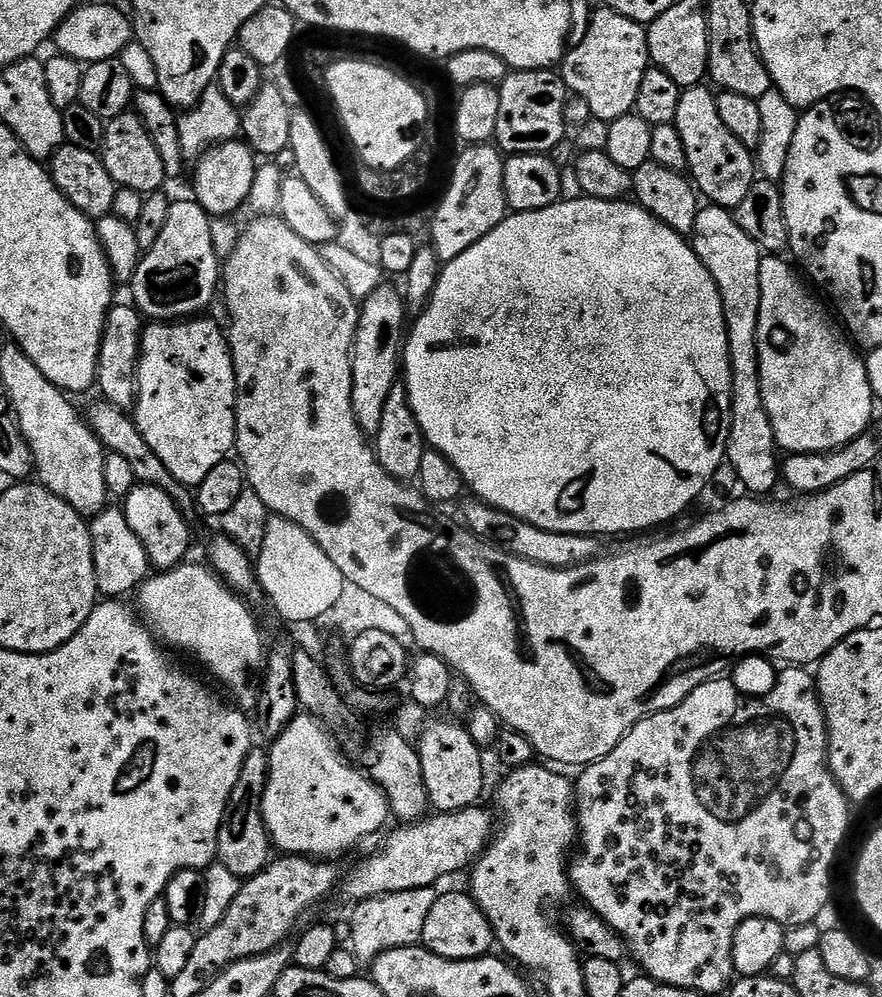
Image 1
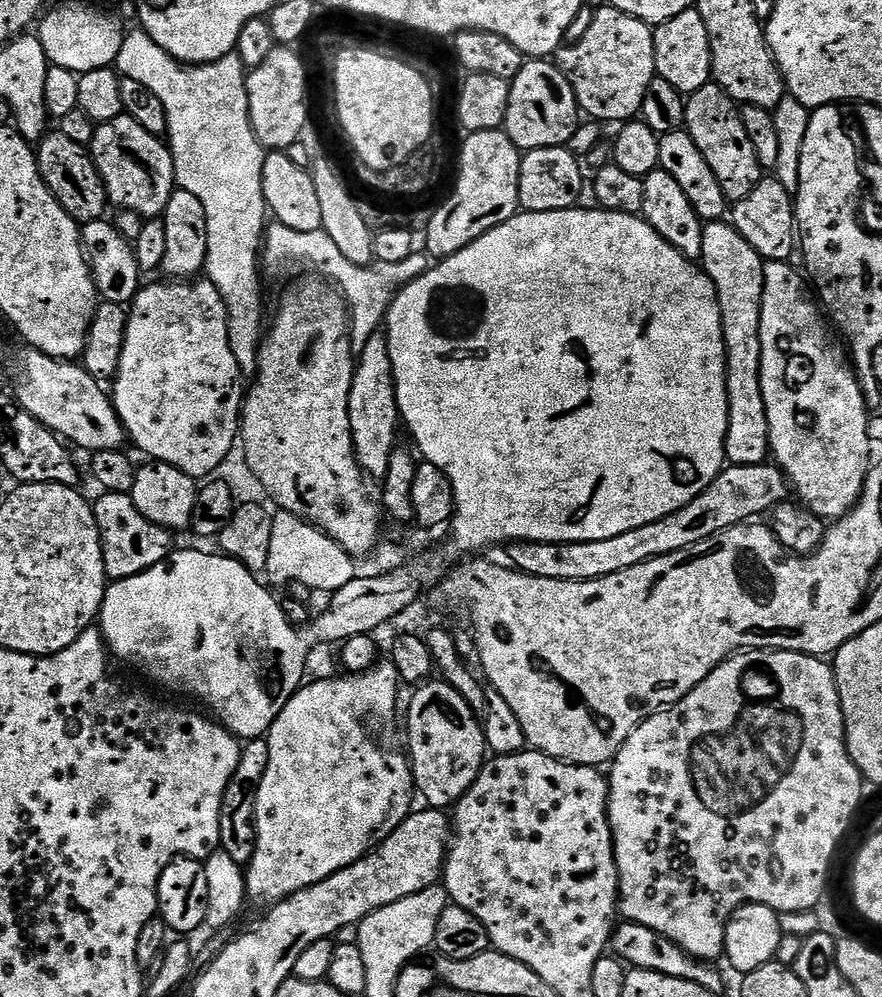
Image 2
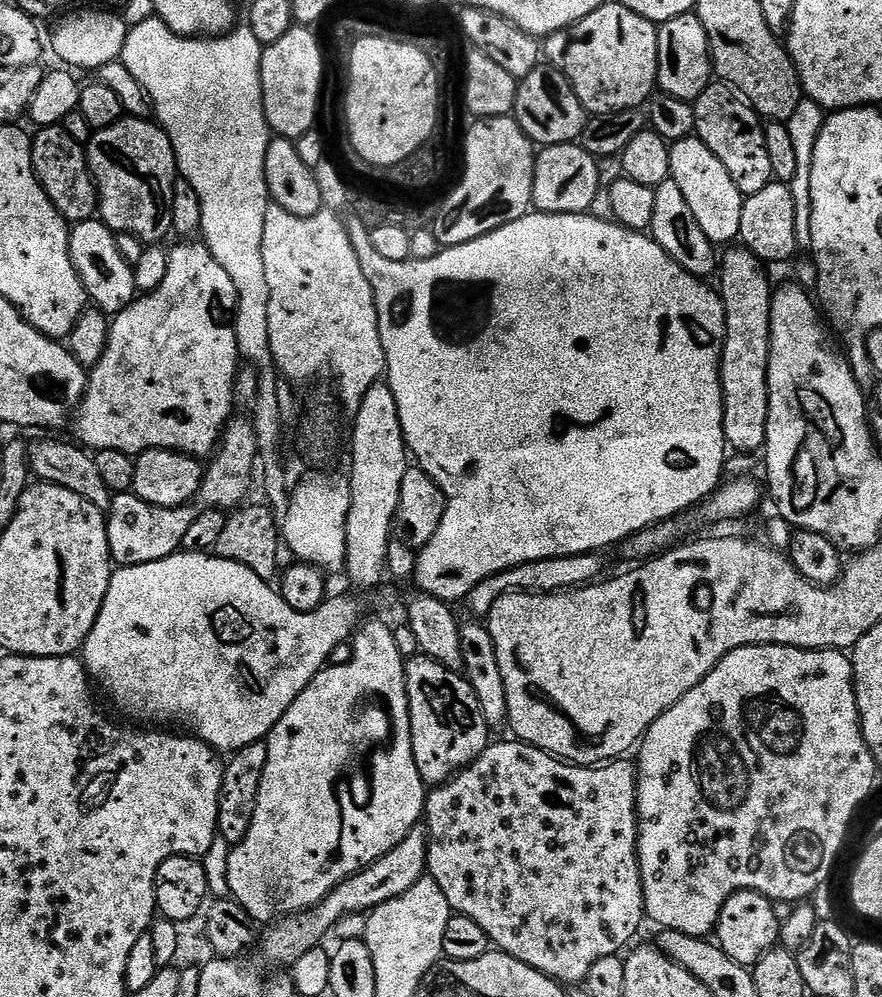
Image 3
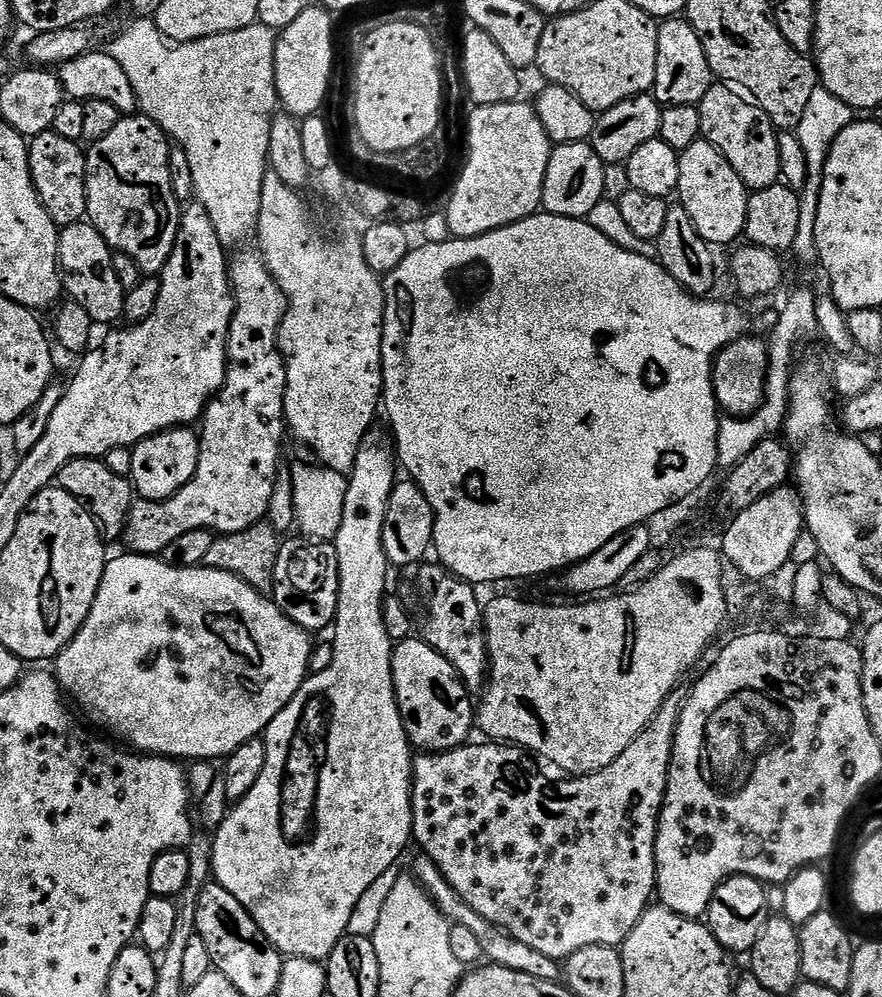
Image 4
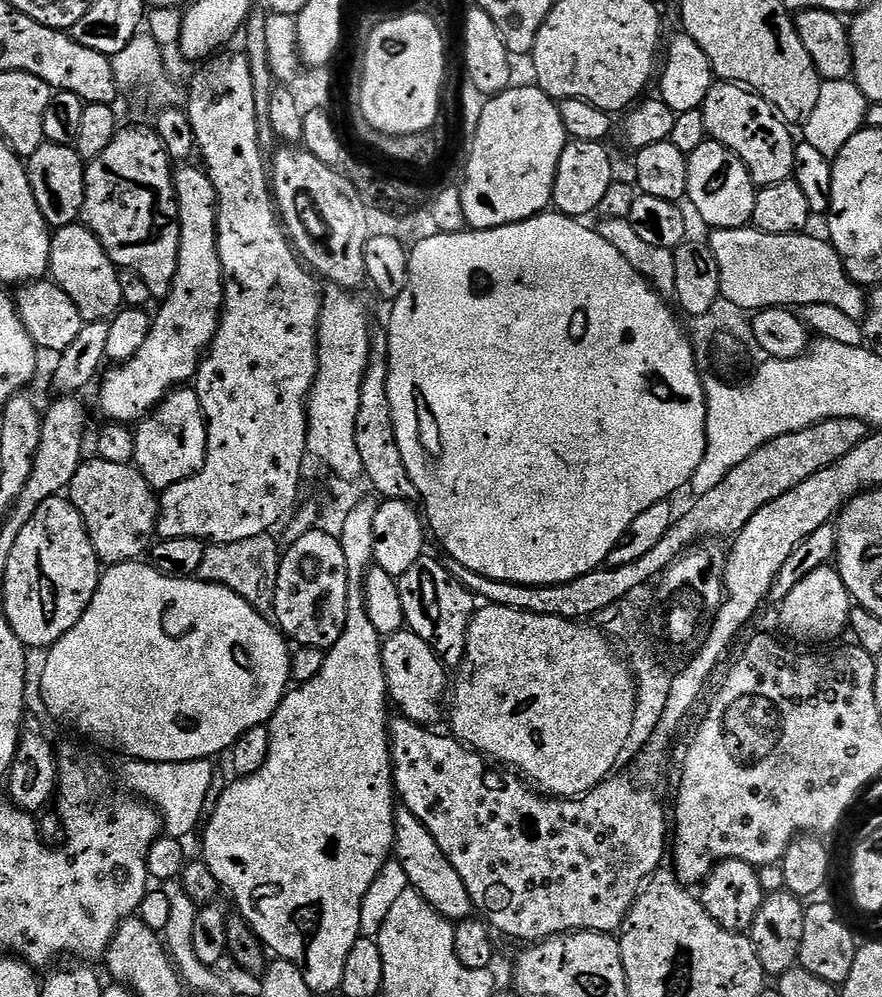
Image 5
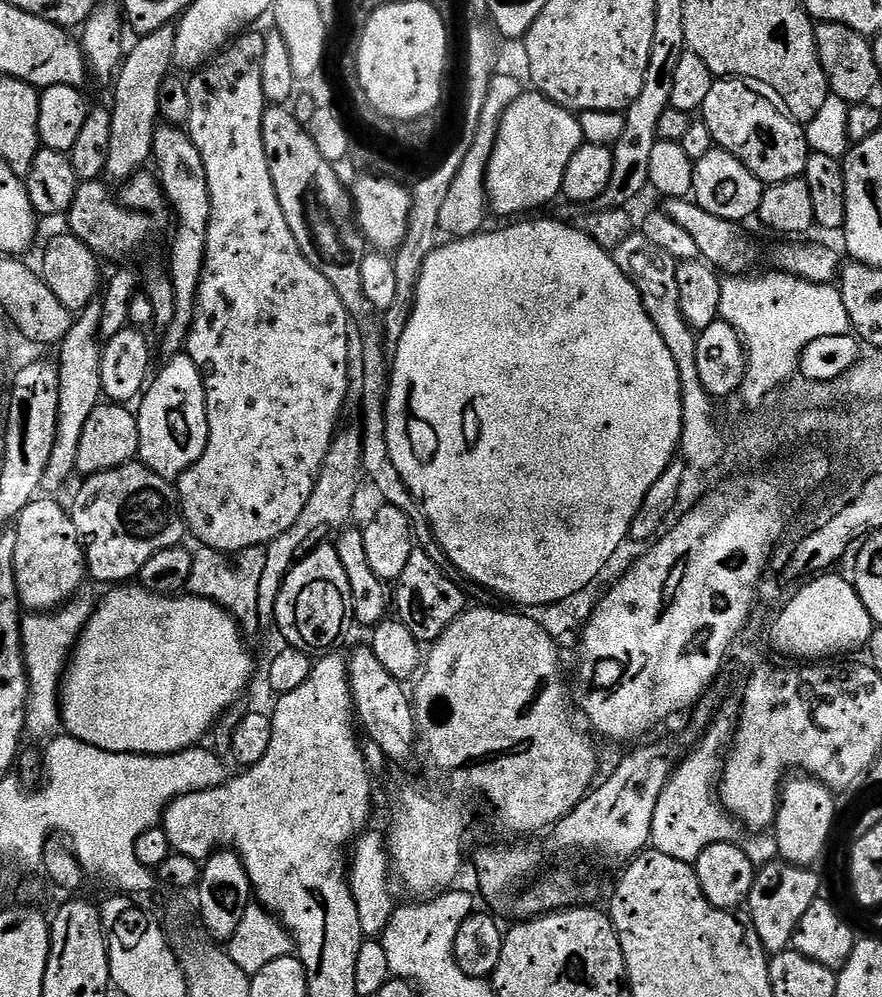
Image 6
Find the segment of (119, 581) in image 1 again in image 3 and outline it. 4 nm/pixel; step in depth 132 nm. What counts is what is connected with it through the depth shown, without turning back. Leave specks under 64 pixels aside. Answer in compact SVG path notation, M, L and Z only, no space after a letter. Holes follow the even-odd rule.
M233 418L228 421L228 427L210 463L205 467L204 481L194 503L189 502L177 508L159 508L150 502L142 502L142 498L138 498L133 491L113 495L112 504L106 509L108 545L113 565L129 568L173 556L183 549L186 534L190 526L194 526L194 518L198 518L201 510L235 510L249 499L248 487L252 484L252 467L255 469L258 464L258 453L256 435L247 419Z

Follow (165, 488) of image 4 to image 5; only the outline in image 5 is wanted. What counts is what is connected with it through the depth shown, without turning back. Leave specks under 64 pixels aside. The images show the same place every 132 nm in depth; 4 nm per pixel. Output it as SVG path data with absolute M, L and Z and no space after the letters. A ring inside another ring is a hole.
M181 386L169 392L163 402L139 421L135 434L135 467L154 490L163 490L189 480L204 469L208 453L208 422L195 387Z

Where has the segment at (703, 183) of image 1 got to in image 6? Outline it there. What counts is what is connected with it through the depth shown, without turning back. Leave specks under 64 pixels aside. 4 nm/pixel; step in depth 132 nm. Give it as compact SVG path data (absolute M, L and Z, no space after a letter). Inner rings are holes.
M735 78L713 79L710 94L706 94L702 109L702 122L710 130L713 145L734 154L734 158L738 158L738 162L742 162L742 166L746 166L750 174L758 177L761 184L767 186L803 177L810 155L808 139L804 133L805 125L799 124L793 116L788 115L774 99L772 91L762 86L762 82Z

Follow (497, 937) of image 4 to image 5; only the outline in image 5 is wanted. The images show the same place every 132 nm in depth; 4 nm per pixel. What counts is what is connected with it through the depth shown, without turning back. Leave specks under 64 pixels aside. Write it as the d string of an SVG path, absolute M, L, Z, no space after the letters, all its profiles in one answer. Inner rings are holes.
M397 805L395 814L395 859L403 866L409 887L416 891L434 906L447 920L459 922L469 919L474 912L473 900L470 898L466 884L451 865L442 848L435 842L426 826L415 818L408 807Z

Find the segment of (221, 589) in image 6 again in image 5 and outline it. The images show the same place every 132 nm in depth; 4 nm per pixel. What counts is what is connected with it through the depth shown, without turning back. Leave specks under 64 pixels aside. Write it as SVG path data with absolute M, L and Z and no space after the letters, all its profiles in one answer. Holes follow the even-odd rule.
M265 534L254 538L242 538L242 542L226 542L225 544L209 543L202 554L202 566L199 579L207 584L226 586L234 590L254 610L268 614L275 606L275 591L278 589L278 572L282 555L282 544L275 535Z

